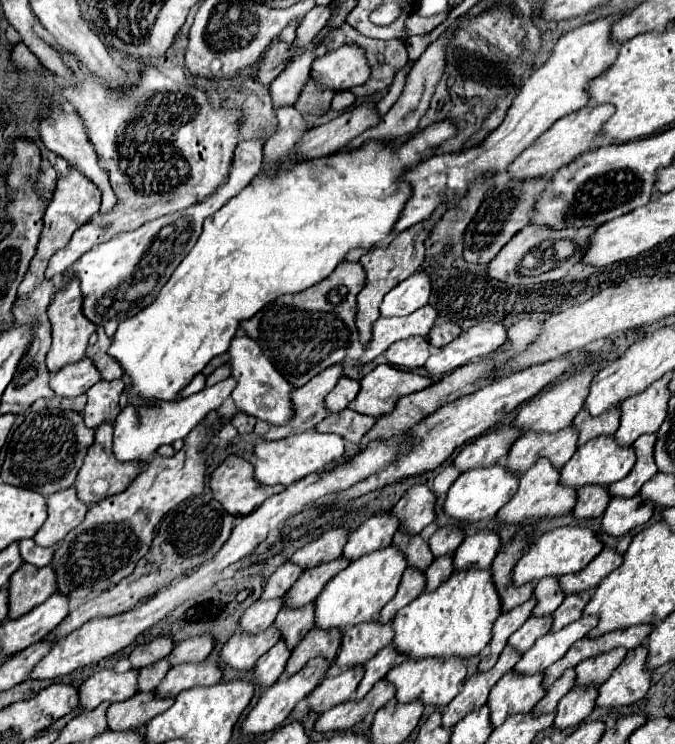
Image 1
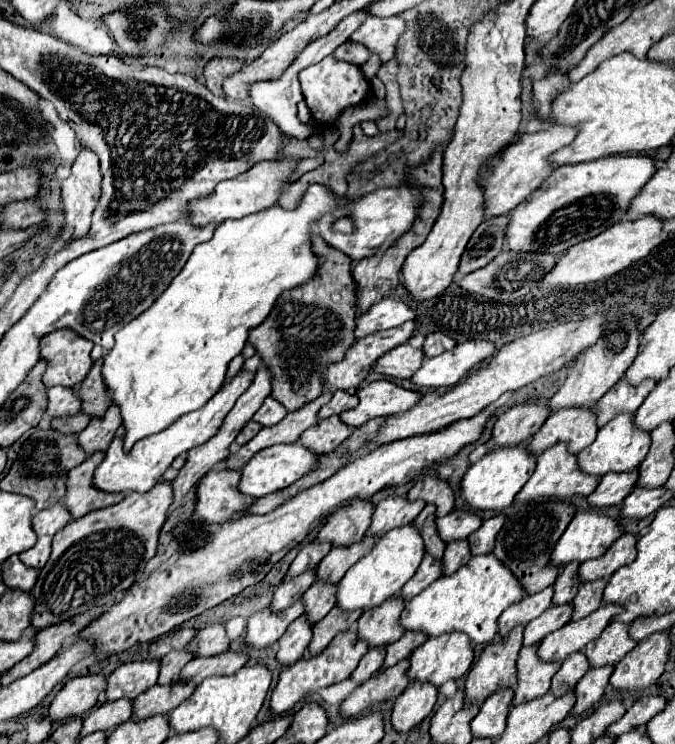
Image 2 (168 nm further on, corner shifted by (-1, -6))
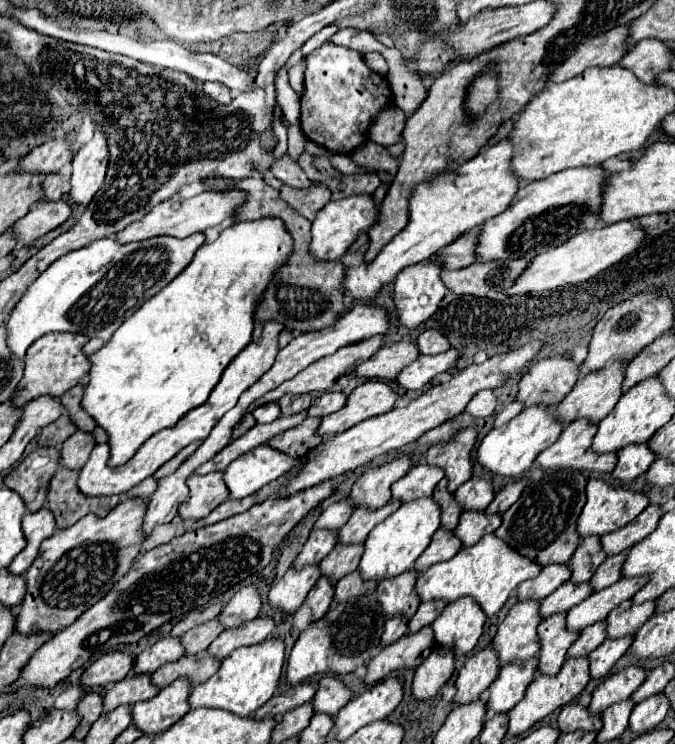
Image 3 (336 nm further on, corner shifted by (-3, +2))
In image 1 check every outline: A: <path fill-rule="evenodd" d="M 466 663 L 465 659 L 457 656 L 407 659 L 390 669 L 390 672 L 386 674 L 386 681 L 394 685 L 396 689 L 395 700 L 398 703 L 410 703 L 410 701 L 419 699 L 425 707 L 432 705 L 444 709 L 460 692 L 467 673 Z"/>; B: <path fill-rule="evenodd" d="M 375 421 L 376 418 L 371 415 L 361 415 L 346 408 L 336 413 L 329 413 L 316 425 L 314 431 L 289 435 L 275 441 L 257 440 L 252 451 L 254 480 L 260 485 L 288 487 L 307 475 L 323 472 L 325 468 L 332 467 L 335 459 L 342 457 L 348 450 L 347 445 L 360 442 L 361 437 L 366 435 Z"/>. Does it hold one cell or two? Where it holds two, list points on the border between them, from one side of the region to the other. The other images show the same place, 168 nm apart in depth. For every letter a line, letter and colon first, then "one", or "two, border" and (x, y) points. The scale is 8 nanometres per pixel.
A: one
B: two, border (314, 431), (334, 433), (346, 445)

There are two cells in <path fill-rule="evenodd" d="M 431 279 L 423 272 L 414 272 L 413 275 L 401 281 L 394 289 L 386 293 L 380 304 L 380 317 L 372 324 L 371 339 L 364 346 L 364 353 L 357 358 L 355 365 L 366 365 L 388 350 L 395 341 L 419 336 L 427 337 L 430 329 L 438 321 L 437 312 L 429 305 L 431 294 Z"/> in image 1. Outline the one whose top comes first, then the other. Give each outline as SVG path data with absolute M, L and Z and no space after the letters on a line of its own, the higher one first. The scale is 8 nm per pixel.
M414 272L386 293L380 304L380 317L400 317L414 313L429 304L431 289L429 276Z
M431 305L417 309L410 315L400 317L379 317L372 324L371 339L364 346L364 353L355 365L366 365L388 350L395 341L419 336L427 337L430 329L438 321L437 312Z

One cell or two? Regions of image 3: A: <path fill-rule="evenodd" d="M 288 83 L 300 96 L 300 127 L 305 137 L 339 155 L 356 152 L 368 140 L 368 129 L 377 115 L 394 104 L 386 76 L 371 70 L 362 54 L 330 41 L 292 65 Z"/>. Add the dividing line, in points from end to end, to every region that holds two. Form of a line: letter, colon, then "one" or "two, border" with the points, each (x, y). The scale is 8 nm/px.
A: two, border (307, 59), (303, 74), (303, 92), (301, 96)

